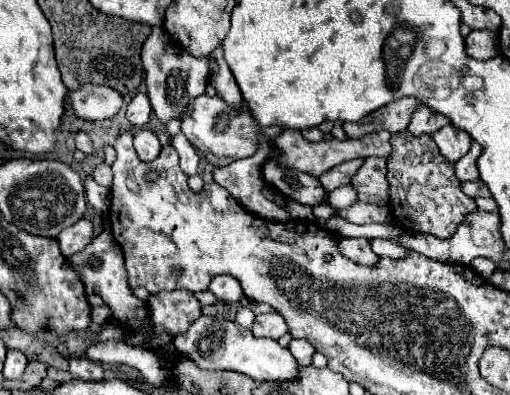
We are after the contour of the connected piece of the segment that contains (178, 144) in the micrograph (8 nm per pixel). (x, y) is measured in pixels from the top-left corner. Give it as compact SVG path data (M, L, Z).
M182 132L172 138L172 146L180 154L180 166L182 166L182 170L188 176L194 176L196 174L196 168L198 168L198 162L200 162L200 154L198 152L192 152L192 146L190 146L190 142L186 140L186 136Z

